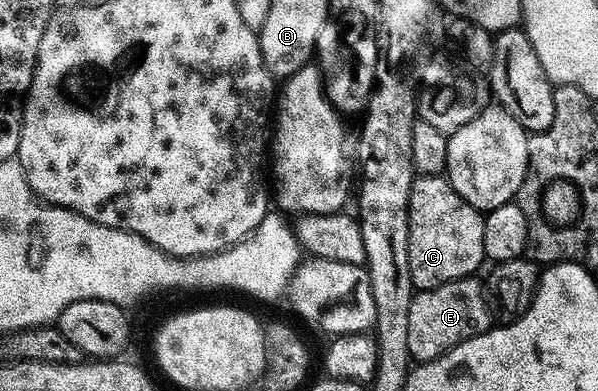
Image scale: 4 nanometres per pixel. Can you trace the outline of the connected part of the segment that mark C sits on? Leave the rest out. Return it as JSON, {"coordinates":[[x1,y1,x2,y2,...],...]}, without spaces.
{"coordinates":[[421,179,409,195,409,245,407,248,407,272,417,291,440,289,441,286,456,283,474,276,473,272,486,260,483,251,484,216,478,210,470,209,445,179]]}

